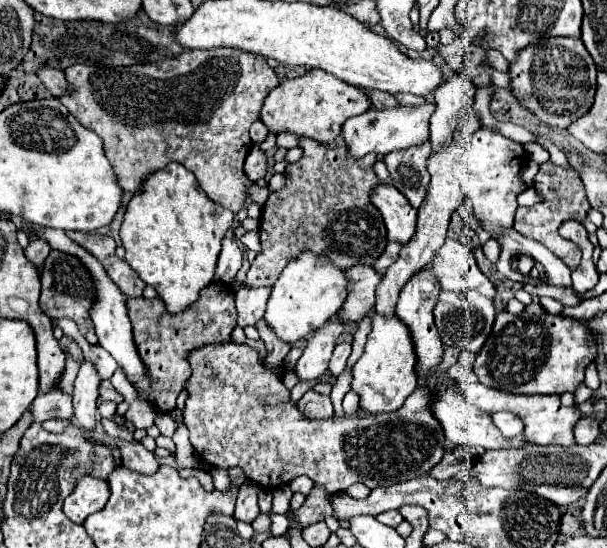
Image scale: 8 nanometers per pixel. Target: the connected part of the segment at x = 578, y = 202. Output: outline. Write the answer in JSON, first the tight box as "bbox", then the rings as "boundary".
{"bbox":[514,169,590,269],"boundary":[[[560,169],[560,175],[546,175],[544,171],[540,171],[534,177],[534,187],[544,197],[544,201],[534,205],[534,207],[520,207],[516,211],[516,217],[514,217],[514,229],[520,231],[522,235],[528,235],[528,237],[544,243],[570,269],[576,269],[580,263],[580,249],[572,241],[562,239],[558,233],[558,227],[566,219],[584,219],[588,215],[590,203],[588,203],[586,193],[584,193],[582,179],[578,177],[576,171],[566,171],[566,169]]]}

